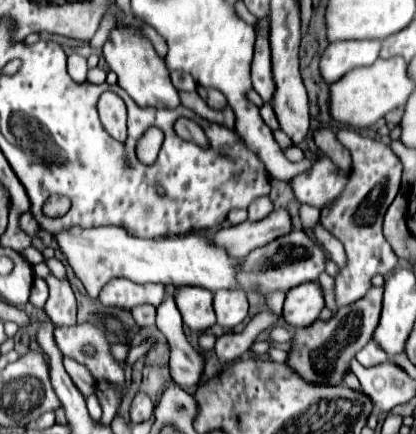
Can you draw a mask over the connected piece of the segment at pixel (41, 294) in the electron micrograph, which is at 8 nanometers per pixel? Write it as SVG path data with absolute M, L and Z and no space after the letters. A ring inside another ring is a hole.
M35 279L33 289L31 289L31 297L29 297L29 301L31 301L35 307L45 307L47 297L49 297L49 287L47 287L45 279Z

